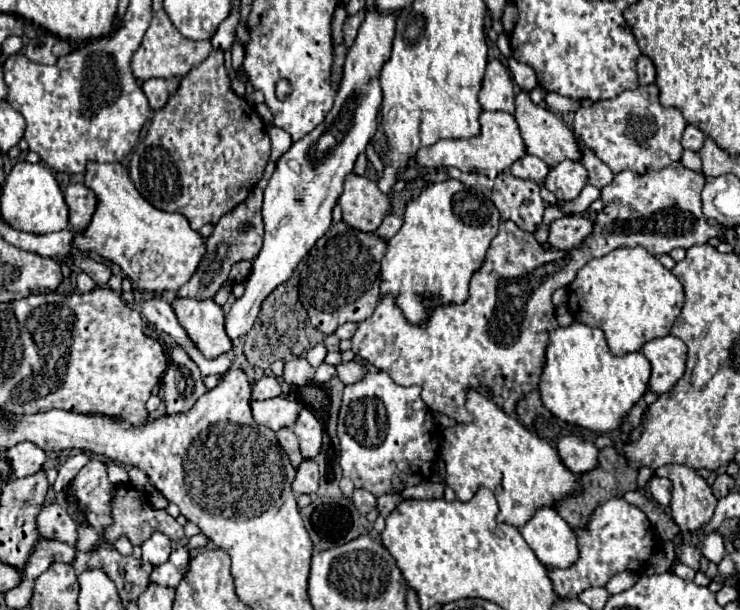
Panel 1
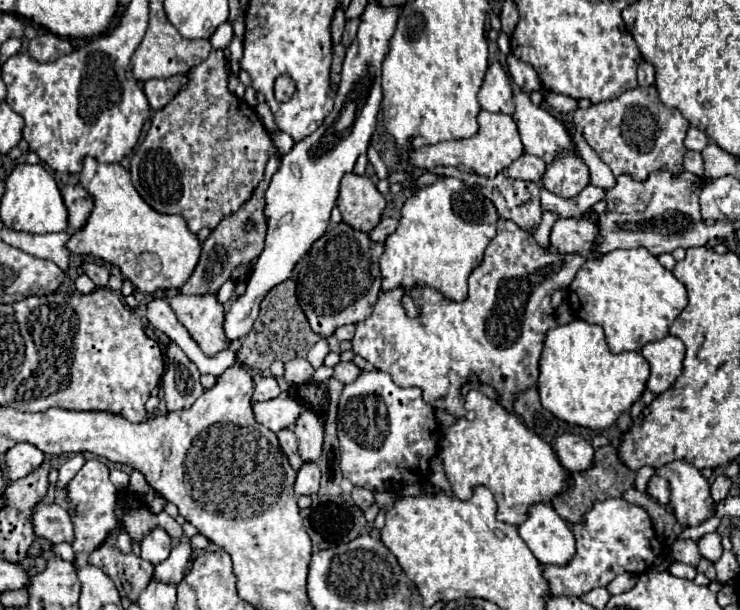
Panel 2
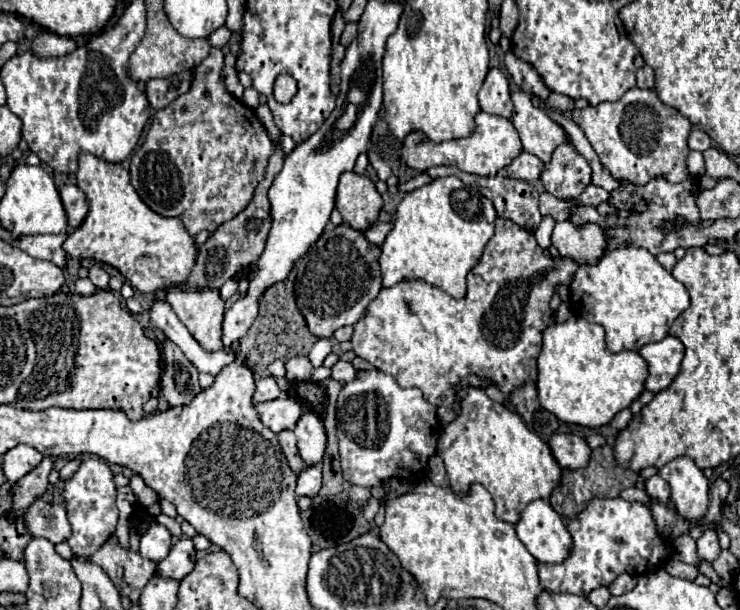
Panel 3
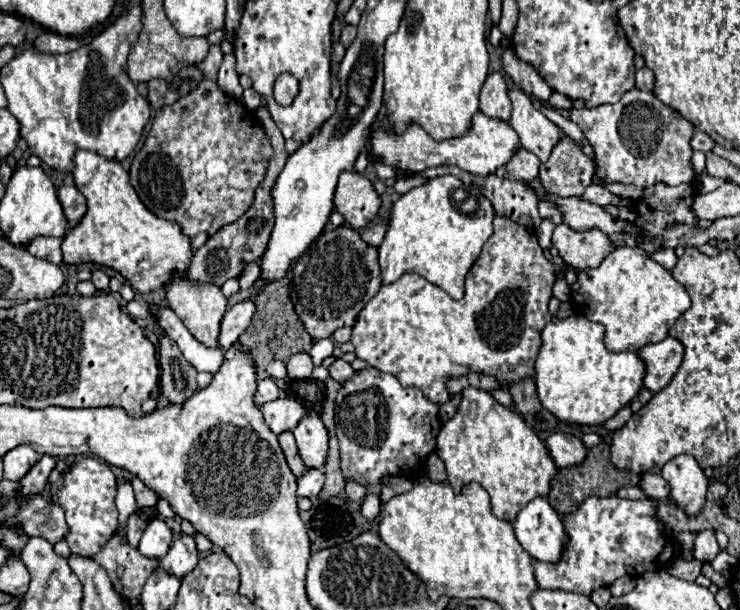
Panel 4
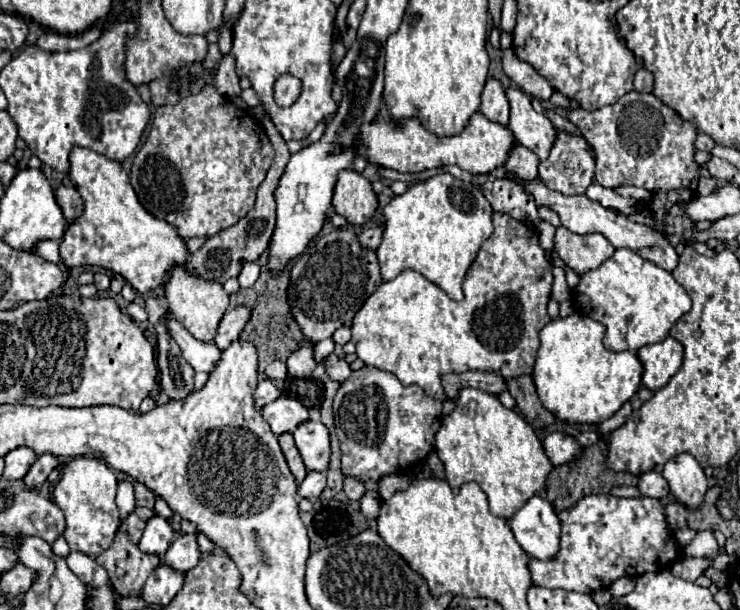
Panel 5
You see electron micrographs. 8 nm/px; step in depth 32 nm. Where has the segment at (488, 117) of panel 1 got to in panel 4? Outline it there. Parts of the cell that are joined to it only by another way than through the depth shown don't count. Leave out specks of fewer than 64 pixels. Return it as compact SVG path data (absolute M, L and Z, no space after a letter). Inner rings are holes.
M484 112L474 114L474 124L472 124L470 132L466 136L460 136L460 138L436 142L420 126L410 124L402 136L394 134L394 132L390 134L382 128L376 128L370 132L370 144L372 144L370 154L378 156L386 164L398 166L402 170L422 172L422 170L432 168L432 166L454 164L460 170L470 172L470 174L478 174L478 176L494 174L498 168L508 164L508 160L512 158L512 152L516 152L516 148L520 148L520 140L518 140L518 134L514 132L514 128L504 120L484 116Z

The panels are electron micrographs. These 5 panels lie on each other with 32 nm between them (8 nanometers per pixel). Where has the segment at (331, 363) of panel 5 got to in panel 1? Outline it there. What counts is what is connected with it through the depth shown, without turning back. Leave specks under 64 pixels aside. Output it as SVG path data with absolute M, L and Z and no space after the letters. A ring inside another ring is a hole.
M356 360L352 362L342 362L338 366L338 378L344 382L344 384L354 384L356 380L362 380L364 374L368 372L368 368Z

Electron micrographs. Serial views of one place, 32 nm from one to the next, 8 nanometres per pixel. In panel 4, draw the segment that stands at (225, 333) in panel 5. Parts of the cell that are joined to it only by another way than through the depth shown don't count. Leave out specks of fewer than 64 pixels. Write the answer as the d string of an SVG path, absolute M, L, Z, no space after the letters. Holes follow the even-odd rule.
M242 300L234 304L230 310L226 310L218 338L222 350L228 350L234 342L238 342L242 332L250 326L254 314L256 314L256 304L252 300Z

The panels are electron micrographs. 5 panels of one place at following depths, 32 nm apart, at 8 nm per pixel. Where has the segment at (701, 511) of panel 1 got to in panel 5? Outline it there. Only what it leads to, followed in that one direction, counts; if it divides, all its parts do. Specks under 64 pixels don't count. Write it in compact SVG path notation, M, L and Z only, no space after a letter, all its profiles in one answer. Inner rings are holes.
M678 454L664 464L662 476L670 484L670 494L688 510L698 510L708 490L708 478L692 454Z

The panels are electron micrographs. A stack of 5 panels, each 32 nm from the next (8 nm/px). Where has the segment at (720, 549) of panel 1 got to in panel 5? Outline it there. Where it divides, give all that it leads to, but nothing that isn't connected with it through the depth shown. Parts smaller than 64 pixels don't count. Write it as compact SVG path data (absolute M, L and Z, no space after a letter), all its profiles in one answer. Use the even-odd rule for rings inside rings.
M586 496L572 510L558 514L562 522L560 552L554 560L530 558L530 572L536 586L562 588L572 592L590 594L600 588L608 588L622 576L642 576L646 572L666 570L678 556L714 558L720 546L712 530L698 532L696 538L680 552L668 532L666 518L662 514L662 502L654 498L618 498Z

